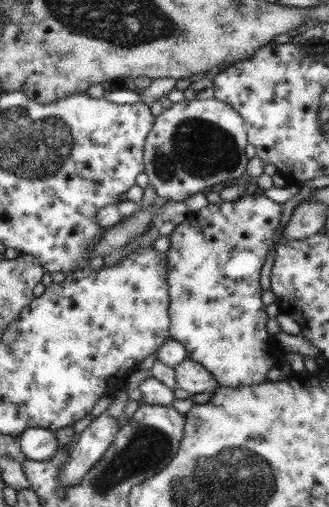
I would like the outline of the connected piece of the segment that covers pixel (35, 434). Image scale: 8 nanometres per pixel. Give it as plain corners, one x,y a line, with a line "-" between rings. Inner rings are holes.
26,427
17,436
17,441
20,452
26,461
36,463
49,459
57,445
53,431
34,427

